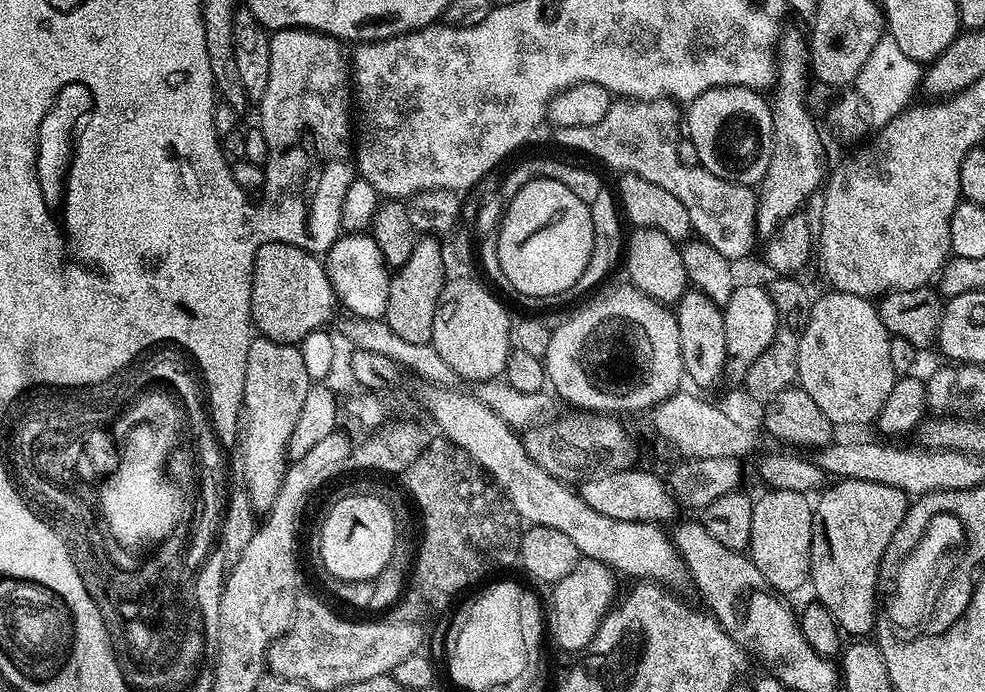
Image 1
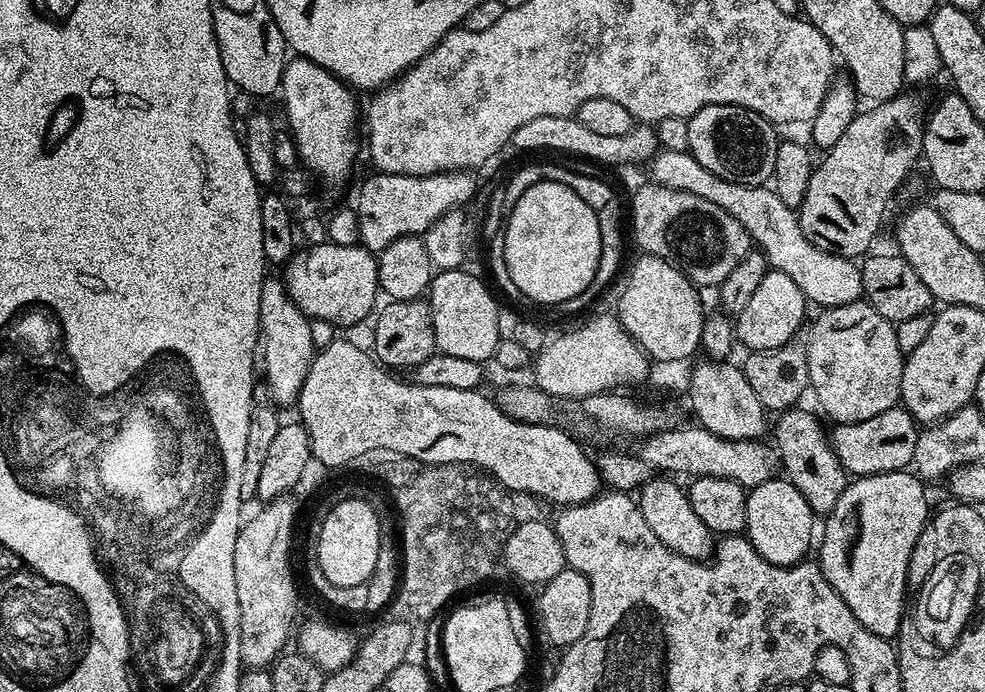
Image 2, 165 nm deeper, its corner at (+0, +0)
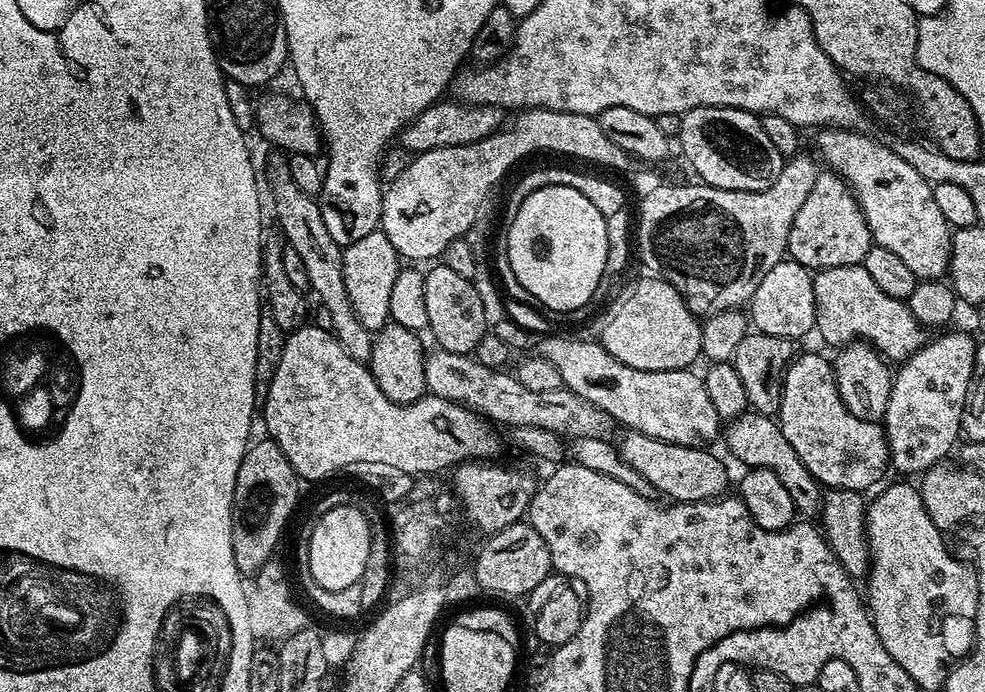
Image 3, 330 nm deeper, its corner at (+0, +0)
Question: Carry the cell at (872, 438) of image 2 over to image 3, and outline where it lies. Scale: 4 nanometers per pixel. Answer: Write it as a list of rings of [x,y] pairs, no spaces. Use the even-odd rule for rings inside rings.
[[[801,351],[789,364],[784,375],[778,423],[786,442],[794,446],[794,454],[798,454],[802,466],[806,466],[806,470],[810,470],[825,489],[841,488],[844,492],[854,490],[863,493],[864,488],[875,489],[881,483],[879,480],[883,478],[884,471],[889,471],[888,437],[884,435],[883,427],[875,420],[854,418],[854,414],[846,410],[834,383],[834,368],[829,357],[827,360],[816,352]]]

